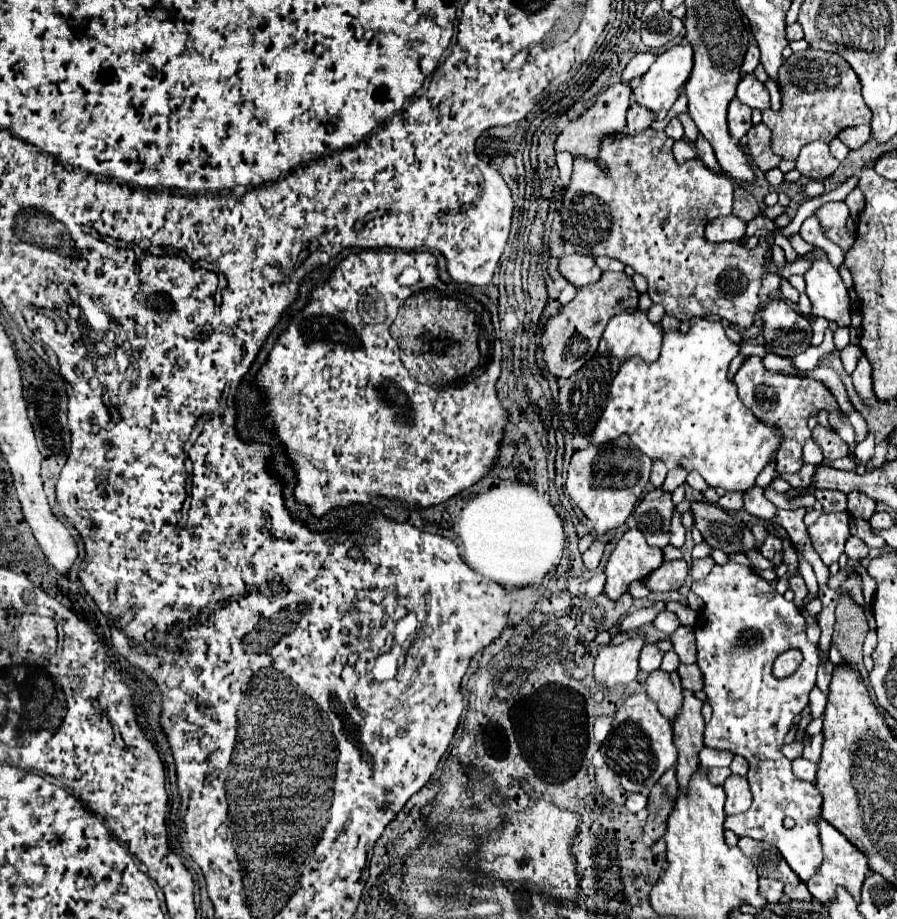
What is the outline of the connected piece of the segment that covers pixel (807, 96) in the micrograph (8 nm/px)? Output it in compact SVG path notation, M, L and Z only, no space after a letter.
M807 49L793 53L779 69L781 111L763 111L763 123L773 131L773 153L795 161L801 147L811 141L829 143L845 127L871 121L871 111L861 97L861 83L841 55Z

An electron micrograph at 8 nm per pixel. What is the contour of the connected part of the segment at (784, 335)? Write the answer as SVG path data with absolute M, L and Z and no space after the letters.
M771 301L763 309L763 335L769 353L793 359L811 345L811 323L785 301Z

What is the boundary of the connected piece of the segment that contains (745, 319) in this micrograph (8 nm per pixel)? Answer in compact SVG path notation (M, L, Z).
M645 129L641 131L639 135L635 137L629 137L625 133L621 133L617 139L607 139L603 141L601 145L601 163L603 167L599 169L599 165L595 161L589 161L589 159L575 159L575 165L573 165L573 177L571 177L571 185L561 193L561 217L563 217L563 239L569 243L569 247L575 251L575 253L587 253L587 255L593 255L593 257L599 257L599 255L607 255L607 257L613 257L613 259L619 259L623 265L629 265L635 269L635 273L641 273L643 277L647 277L649 281L649 297L653 303L661 303L665 307L665 311L669 315L673 315L675 319L679 321L685 321L685 319L691 319L691 317L705 317L705 315L719 315L723 319L727 319L733 327L739 327L739 329L749 329L753 325L753 317L759 309L759 289L761 289L761 277L765 273L777 273L779 277L791 277L791 275L803 275L809 267L811 267L811 261L809 259L795 259L793 263L785 263L783 267L777 267L773 257L767 257L767 253L771 251L771 245L767 243L765 237L759 239L757 247L753 249L747 249L747 247L741 247L739 243L709 243L705 241L703 237L703 229L707 225L707 221L711 221L713 217L723 217L723 215L729 215L731 209L733 209L733 183L731 179L727 179L725 175L717 175L713 173L711 169L707 169L699 159L691 159L691 161L685 161L685 163L677 163L675 157L673 157L673 141L671 137L667 137L663 131L655 131L655 129Z

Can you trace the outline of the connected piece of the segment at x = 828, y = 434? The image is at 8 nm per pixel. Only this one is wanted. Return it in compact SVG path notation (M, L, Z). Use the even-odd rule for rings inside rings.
M817 425L813 429L813 439L821 445L823 455L827 459L839 459L839 457L847 457L849 455L849 445L835 431L831 431L829 427Z

